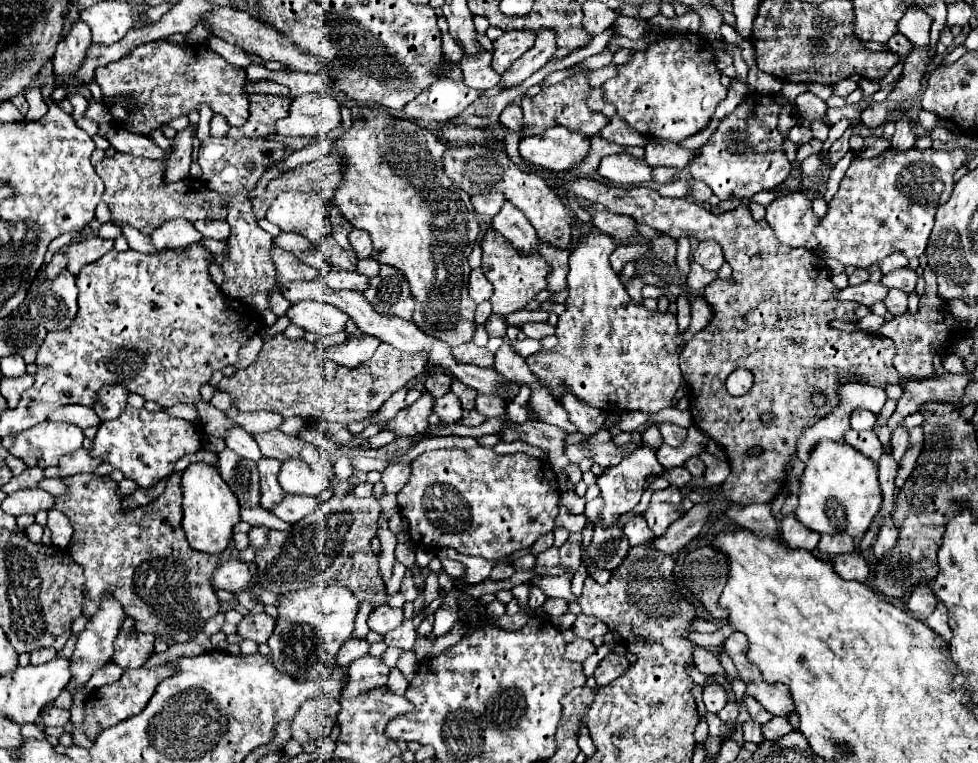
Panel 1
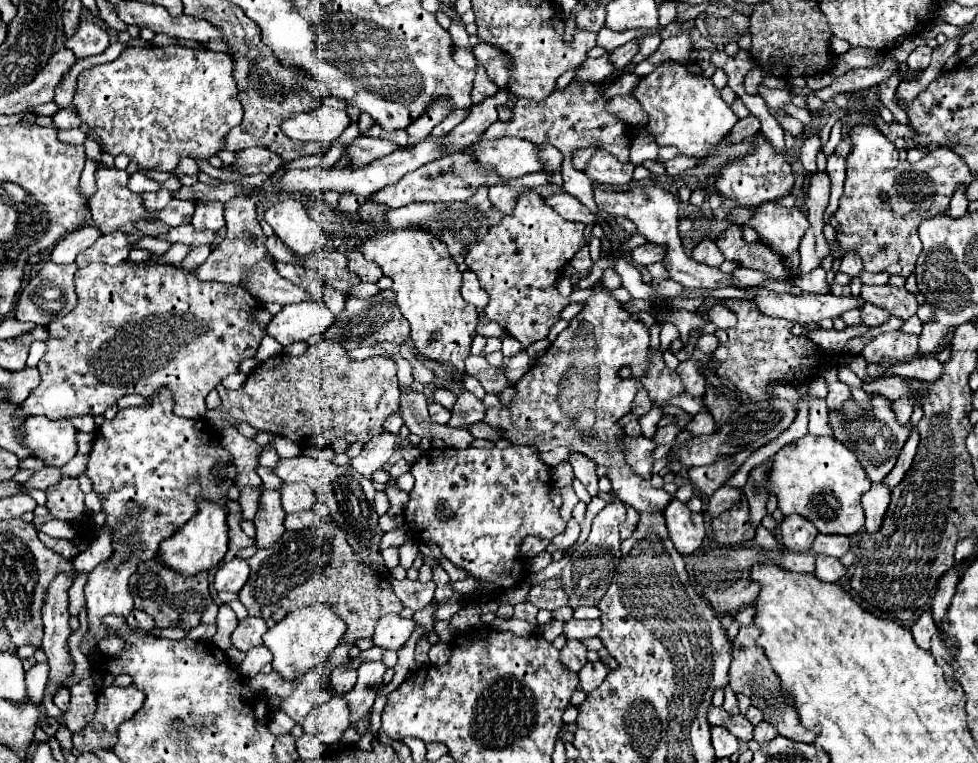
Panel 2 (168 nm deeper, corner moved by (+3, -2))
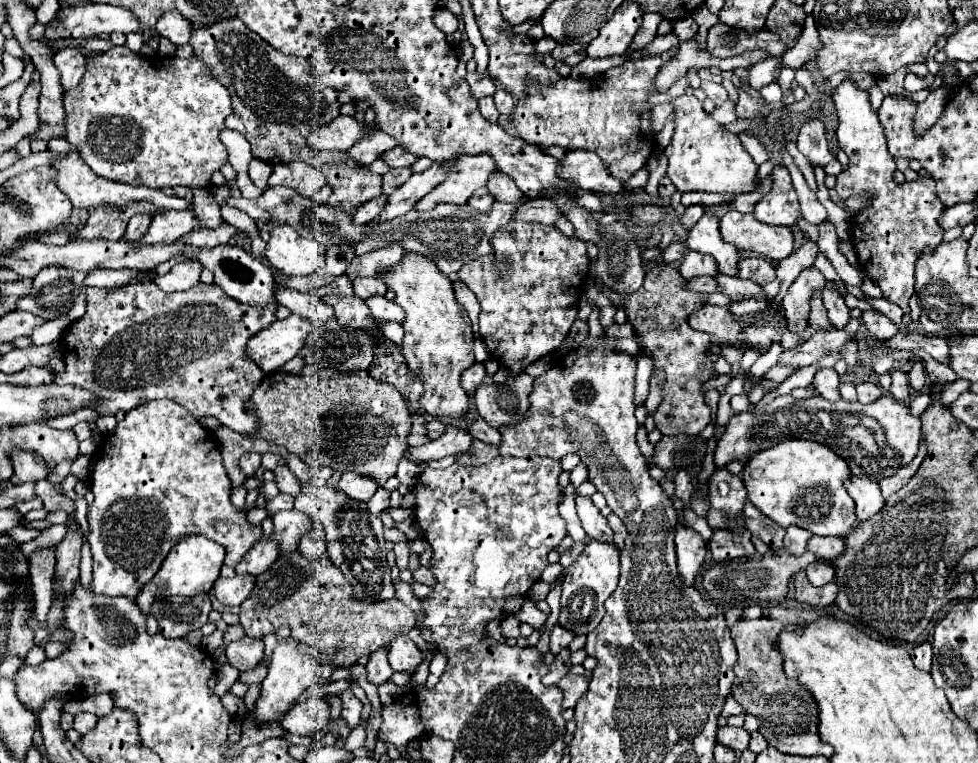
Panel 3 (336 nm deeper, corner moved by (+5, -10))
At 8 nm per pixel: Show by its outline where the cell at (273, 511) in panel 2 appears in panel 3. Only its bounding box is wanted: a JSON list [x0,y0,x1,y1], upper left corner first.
[236,539,278,577]

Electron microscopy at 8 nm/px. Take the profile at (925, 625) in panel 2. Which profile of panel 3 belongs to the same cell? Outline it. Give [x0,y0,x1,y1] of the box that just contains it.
[912,643,932,673]

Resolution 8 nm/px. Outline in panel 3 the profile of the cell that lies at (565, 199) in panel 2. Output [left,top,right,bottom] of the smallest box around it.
[514,199,560,225]

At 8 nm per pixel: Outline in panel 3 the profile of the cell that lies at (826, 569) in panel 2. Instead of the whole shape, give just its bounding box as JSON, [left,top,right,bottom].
[806,563,834,587]

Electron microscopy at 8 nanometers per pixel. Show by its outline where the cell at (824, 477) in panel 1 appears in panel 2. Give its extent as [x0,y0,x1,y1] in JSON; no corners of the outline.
[768,435,870,535]

